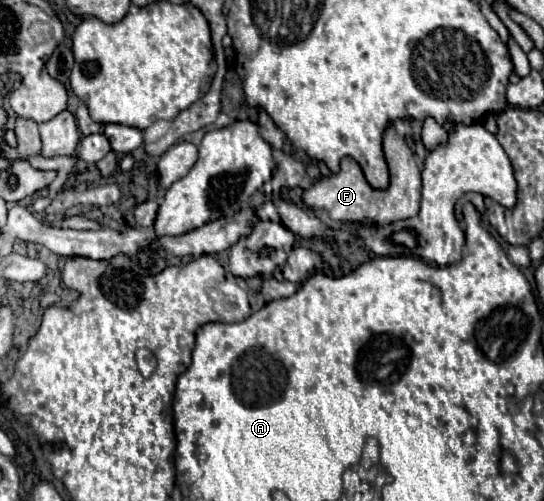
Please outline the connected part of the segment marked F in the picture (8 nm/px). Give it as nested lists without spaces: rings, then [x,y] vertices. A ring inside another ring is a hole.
[[[390,126],[384,134],[384,152],[386,162],[390,166],[390,186],[386,190],[376,190],[368,186],[360,166],[352,158],[344,158],[340,164],[340,172],[328,178],[314,180],[310,188],[302,192],[302,202],[312,210],[326,210],[328,216],[336,222],[362,222],[362,224],[392,224],[398,220],[406,220],[418,214],[420,204],[420,170],[416,166],[416,158],[408,144],[396,134],[394,126]]]

